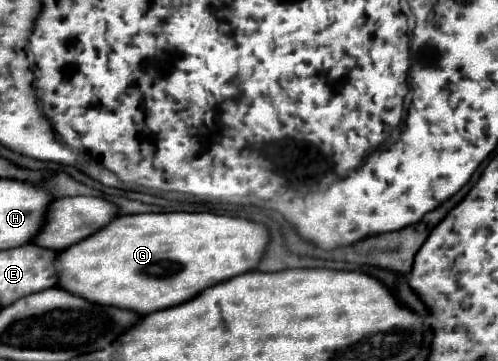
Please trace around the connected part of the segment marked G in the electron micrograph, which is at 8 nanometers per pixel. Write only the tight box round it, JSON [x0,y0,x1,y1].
[57,212,269,316]

